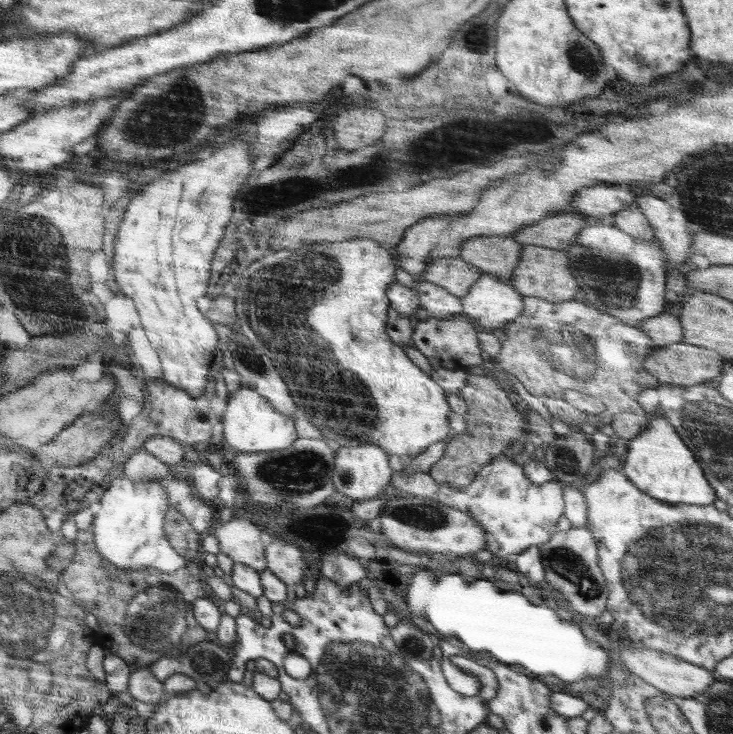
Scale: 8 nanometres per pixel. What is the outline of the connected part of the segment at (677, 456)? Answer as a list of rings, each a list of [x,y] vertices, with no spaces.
[[[650,417],[648,430],[635,436],[627,447],[626,462],[621,470],[636,488],[648,496],[672,504],[712,505],[717,499],[694,460],[694,454],[665,419]]]

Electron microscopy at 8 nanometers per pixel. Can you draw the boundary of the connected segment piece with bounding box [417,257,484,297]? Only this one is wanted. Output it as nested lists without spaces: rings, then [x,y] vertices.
[[[446,257],[432,260],[426,266],[426,272],[418,276],[418,280],[424,280],[441,286],[454,294],[454,296],[466,296],[470,286],[483,275],[482,269],[467,263],[460,257]]]

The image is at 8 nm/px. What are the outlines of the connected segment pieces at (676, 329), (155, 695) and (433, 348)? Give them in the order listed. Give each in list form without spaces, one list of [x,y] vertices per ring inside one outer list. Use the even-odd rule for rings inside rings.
[[[662,313],[642,320],[638,327],[654,340],[656,346],[664,347],[682,341],[682,323],[676,315]]]
[[[149,667],[133,668],[127,691],[140,702],[157,705],[164,698],[163,682],[160,682]]]
[[[455,316],[452,319],[430,317],[427,320],[419,321],[413,328],[410,344],[416,347],[425,357],[428,357],[432,371],[440,368],[465,370],[482,364],[477,331],[478,328],[463,316]]]

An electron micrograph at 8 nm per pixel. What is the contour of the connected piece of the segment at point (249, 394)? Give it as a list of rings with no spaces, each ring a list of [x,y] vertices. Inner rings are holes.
[[[250,386],[229,394],[224,416],[220,421],[224,424],[223,437],[229,446],[242,453],[285,450],[297,439],[294,422],[284,414],[275,412],[260,394],[250,390]]]

